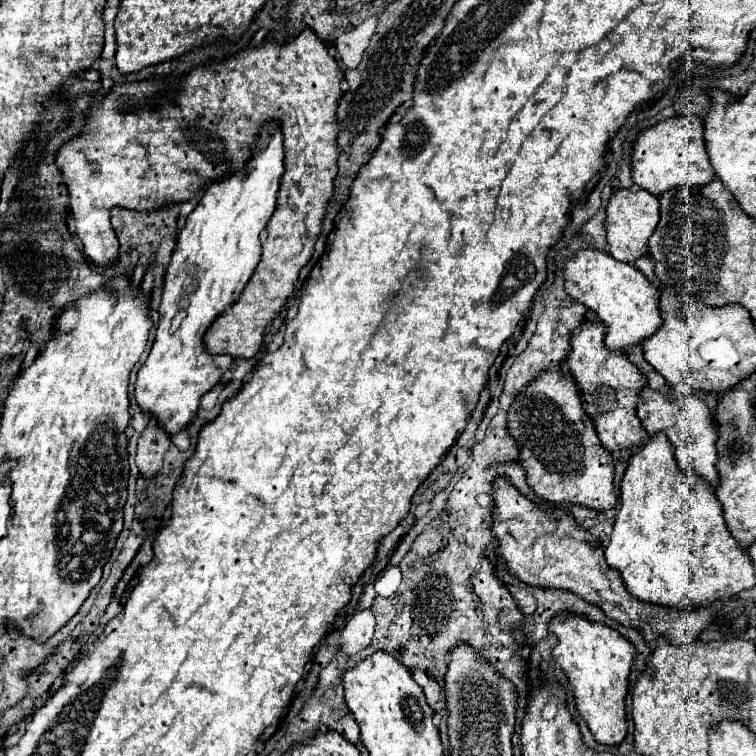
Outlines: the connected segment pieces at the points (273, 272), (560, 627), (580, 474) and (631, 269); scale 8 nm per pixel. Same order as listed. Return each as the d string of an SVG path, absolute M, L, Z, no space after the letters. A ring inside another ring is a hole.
M303 30L293 42L287 42L287 44L277 44L277 42L271 42L271 40L265 40L263 44L259 44L259 48L245 48L243 52L235 54L231 60L227 62L213 62L209 66L197 66L193 68L181 82L179 86L183 86L179 90L181 96L175 96L175 98L169 98L167 94L159 94L155 98L149 98L149 100L143 100L143 88L165 88L165 84L161 82L155 82L155 80L145 80L145 82L139 82L139 84L133 84L133 94L123 96L123 100L117 100L117 96L105 96L103 102L99 104L97 100L93 100L93 106L91 106L91 112L89 112L89 118L87 118L87 124L85 124L85 132L79 136L79 138L73 138L69 144L65 144L59 152L57 152L57 166L61 168L63 172L63 180L69 188L69 198L71 198L71 212L73 212L73 218L75 218L75 228L77 228L77 236L79 240L83 242L83 248L85 248L85 254L95 262L95 266L109 266L111 262L117 260L117 256L113 258L111 256L111 224L109 224L109 210L113 206L123 206L123 208L129 208L129 210L139 210L139 212L149 212L149 210L157 210L157 208L165 208L165 206L173 206L173 204L181 204L181 202L187 202L191 200L201 188L207 188L211 182L217 182L217 180L223 180L225 176L231 176L231 174L237 174L245 168L245 164L249 162L251 158L251 148L255 146L257 142L257 136L263 128L265 122L281 122L281 132L283 132L283 150L285 150L285 172L281 176L281 188L279 188L279 198L277 198L277 206L275 206L275 214L269 220L267 224L267 238L263 242L263 256L261 256L261 262L259 266L255 268L255 274L251 276L249 284L245 286L241 298L233 304L231 310L227 310L225 314L221 314L215 324L207 330L205 334L205 344L207 344L207 350L211 354L229 354L233 358L251 358L259 352L259 348L263 346L263 334L265 334L265 328L269 326L271 320L275 320L281 312L281 308L285 306L285 300L291 296L293 288L295 288L295 282L299 278L299 272L301 268L309 262L311 254L313 254L313 246L315 246L315 240L321 232L321 222L323 222L323 216L325 216L325 210L327 210L327 204L333 196L333 180L337 176L337 158L341 154L341 148L337 146L337 104L339 104L339 98L341 98L341 80L343 80L343 70L339 68L339 64L329 56L325 44L317 38L317 34L313 30Z
M559 614L553 618L549 622L549 632L559 638L559 644L553 648L553 660L569 678L577 712L599 744L619 746L627 736L625 698L629 690L629 672L635 658L633 644L625 642L625 638L621 638L621 634L615 630L609 630L609 626L597 626L597 622L573 618L573 614Z
M561 370L541 372L517 396L517 402L511 406L507 420L509 420L509 434L515 438L521 452L521 464L527 472L527 482L541 500L551 504L563 504L563 502L579 504L597 512L603 512L617 504L617 496L613 492L613 458L599 444L595 426L591 418L585 414L579 400L577 384L569 374L563 374Z
M581 250L565 264L565 292L583 306L597 312L599 320L607 326L605 346L609 350L627 352L641 346L663 324L659 314L659 288L655 288L635 266L615 260L601 250Z

